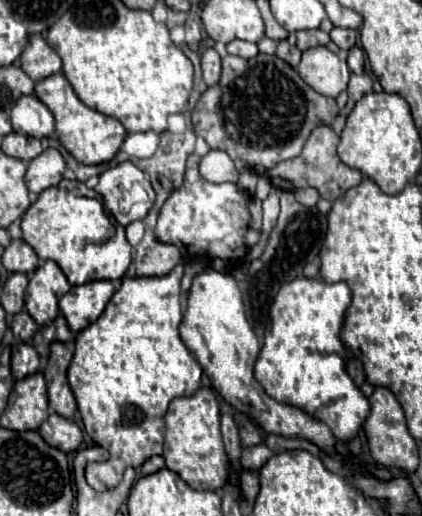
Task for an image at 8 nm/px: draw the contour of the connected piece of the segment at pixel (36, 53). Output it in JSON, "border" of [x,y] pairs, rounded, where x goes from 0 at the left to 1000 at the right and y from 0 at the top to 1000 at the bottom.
{"border":[[[73,66],[59,97],[50,101],[45,128],[78,159],[92,159],[145,136],[145,112],[97,66]]]}

